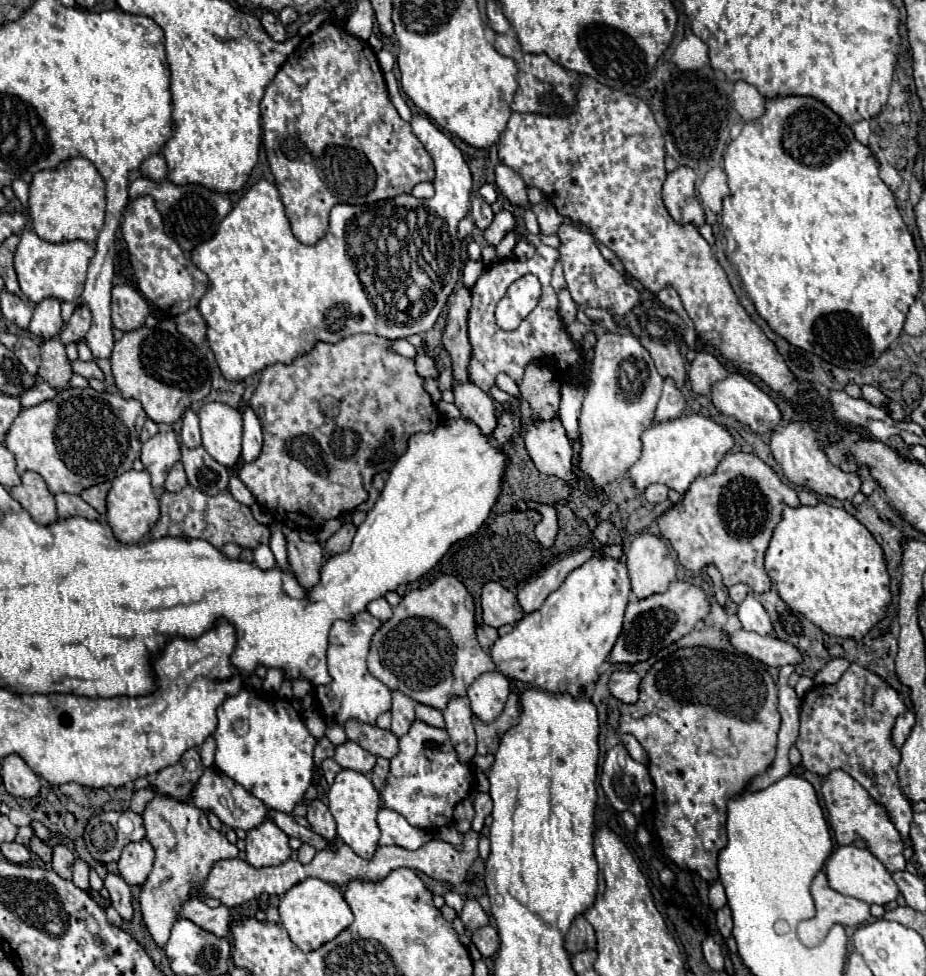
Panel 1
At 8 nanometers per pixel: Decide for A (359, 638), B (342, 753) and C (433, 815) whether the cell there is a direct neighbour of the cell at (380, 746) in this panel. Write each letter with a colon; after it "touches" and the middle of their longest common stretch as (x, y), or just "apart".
A: touches (364, 721)
B: touches (362, 747)
C: touches (398, 748)

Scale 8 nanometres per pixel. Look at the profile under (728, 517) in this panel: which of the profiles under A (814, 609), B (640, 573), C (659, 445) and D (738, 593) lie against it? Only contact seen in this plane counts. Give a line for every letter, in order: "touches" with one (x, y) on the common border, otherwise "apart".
A: touches (770, 540)
B: touches (671, 550)
C: touches (707, 475)
D: touches (739, 583)

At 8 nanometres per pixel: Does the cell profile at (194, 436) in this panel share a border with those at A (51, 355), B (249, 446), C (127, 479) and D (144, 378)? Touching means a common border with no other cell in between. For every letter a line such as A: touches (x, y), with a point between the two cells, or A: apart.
A: apart
B: apart
C: apart
D: touches (184, 411)

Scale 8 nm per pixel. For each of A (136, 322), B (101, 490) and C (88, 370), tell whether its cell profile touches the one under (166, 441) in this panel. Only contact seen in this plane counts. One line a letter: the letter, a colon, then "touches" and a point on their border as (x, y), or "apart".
A: apart
B: apart
C: apart

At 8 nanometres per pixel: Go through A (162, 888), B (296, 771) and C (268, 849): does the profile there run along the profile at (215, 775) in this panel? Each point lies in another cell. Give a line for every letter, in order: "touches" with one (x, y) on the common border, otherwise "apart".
A: touches (198, 808)
B: touches (242, 786)
C: touches (256, 825)

